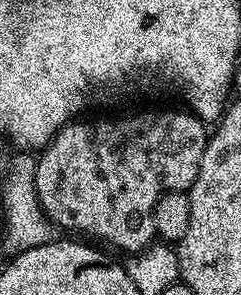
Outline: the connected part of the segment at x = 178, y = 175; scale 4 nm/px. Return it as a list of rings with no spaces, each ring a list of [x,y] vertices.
[[[184,108],[144,110],[141,114],[128,114],[125,118],[100,118],[97,122],[80,121],[84,120],[73,120],[61,126],[51,142],[39,151],[36,170],[31,171],[39,206],[49,223],[56,225],[57,222],[62,229],[73,230],[76,233],[73,235],[97,243],[105,242],[100,244],[139,255],[149,249],[157,237],[152,213],[158,200],[170,190],[187,192],[194,184],[202,164],[202,152],[206,152],[210,137],[209,127]]]

